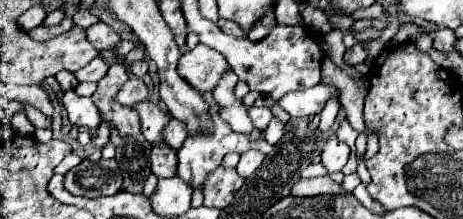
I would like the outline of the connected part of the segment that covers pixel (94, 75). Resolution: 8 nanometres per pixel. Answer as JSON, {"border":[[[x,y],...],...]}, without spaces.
{"border":[[[95,57],[91,63],[87,63],[85,67],[81,67],[79,71],[75,71],[75,77],[79,81],[93,81],[93,83],[97,83],[99,79],[105,77],[107,69],[109,69],[109,63],[103,61],[101,57]]]}

